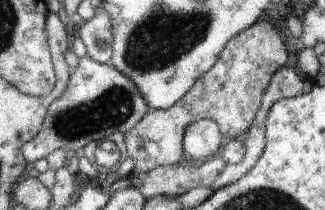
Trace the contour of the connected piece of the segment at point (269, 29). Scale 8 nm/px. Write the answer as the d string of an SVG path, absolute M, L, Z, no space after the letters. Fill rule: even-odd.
M256 21L250 28L233 36L222 49L216 64L194 86L166 110L148 112L124 133L127 155L135 162L134 170L149 173L159 166L174 166L184 161L183 141L186 127L200 119L212 119L223 136L241 139L250 128L263 101L271 76L288 62L286 46L268 21Z

